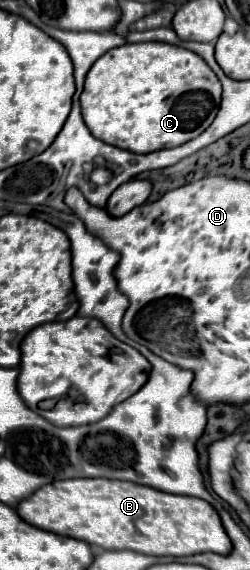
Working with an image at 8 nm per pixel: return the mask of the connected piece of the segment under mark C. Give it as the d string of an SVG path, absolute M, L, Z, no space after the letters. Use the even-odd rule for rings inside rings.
M137 42L109 50L91 66L81 92L83 122L91 134L135 154L193 140L211 126L219 102L221 82L205 60L167 42Z

